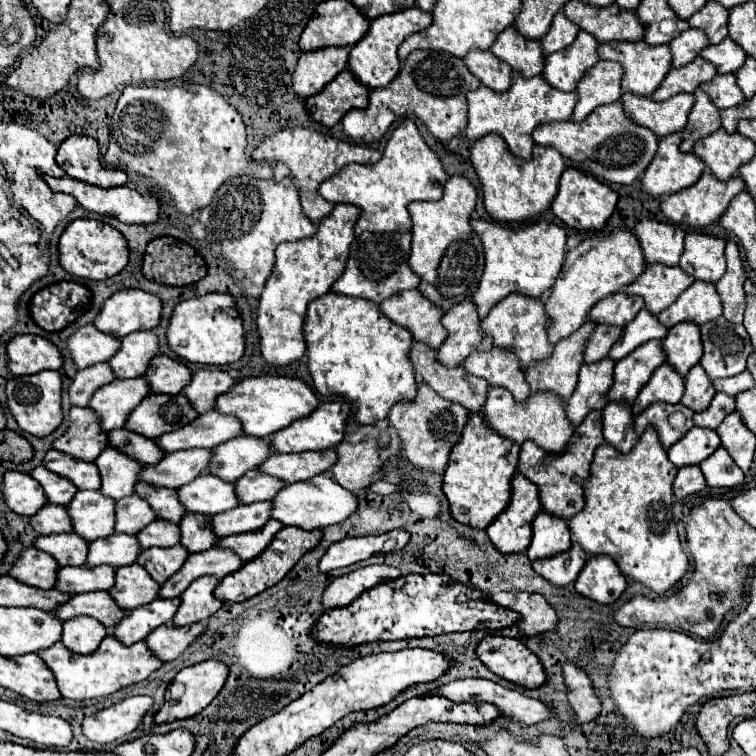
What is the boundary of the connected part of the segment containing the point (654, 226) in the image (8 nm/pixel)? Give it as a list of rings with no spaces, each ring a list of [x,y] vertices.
[[[642,219],[634,235],[640,241],[640,247],[644,251],[646,265],[666,265],[674,267],[678,265],[678,259],[684,249],[684,229],[674,227],[666,221],[654,221],[654,219]]]

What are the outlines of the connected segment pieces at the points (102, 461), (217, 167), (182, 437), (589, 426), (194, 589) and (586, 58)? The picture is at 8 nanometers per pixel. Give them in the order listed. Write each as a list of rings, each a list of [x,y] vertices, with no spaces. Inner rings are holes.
[[[106,447],[106,451],[102,451],[94,463],[100,471],[100,493],[104,497],[118,501],[134,493],[134,483],[138,481],[136,473],[140,467],[134,459],[122,455],[120,451],[114,451],[114,447]]]
[[[140,85],[126,87],[118,99],[110,125],[110,145],[104,159],[108,167],[132,171],[166,189],[174,201],[174,207],[184,215],[192,215],[212,201],[214,193],[226,179],[246,173],[248,161],[244,157],[244,147],[246,125],[242,123],[242,117],[210,87],[200,85],[196,91],[190,91],[186,87]]]
[[[208,411],[204,415],[198,415],[186,427],[180,427],[176,431],[170,431],[170,433],[158,437],[156,445],[162,447],[164,453],[194,449],[194,447],[212,449],[238,435],[242,435],[242,427],[238,427],[238,423],[234,423],[234,419],[226,419],[226,415]]]
[[[590,411],[586,415],[586,419],[576,427],[572,441],[568,443],[568,447],[562,455],[546,455],[546,451],[538,451],[538,447],[534,447],[534,443],[522,443],[520,459],[518,459],[518,471],[538,487],[542,509],[554,517],[570,519],[578,511],[582,511],[582,507],[584,507],[584,491],[582,491],[580,483],[574,479],[588,477],[590,463],[594,457],[594,449],[598,447],[598,441],[604,443],[600,419],[602,419],[602,415],[598,411]],[[598,421],[600,421],[600,429],[598,429]]]
[[[200,577],[190,583],[190,587],[180,597],[180,607],[172,619],[172,627],[184,627],[212,617],[222,607],[222,601],[212,595],[216,585],[218,579],[214,577]]]
[[[580,31],[572,45],[544,59],[542,79],[554,89],[574,91],[578,79],[586,73],[586,69],[598,63],[596,47],[596,39],[590,37],[590,33]]]

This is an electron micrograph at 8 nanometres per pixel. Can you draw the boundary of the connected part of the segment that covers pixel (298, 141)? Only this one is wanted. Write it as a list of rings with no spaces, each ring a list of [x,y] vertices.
[[[294,127],[294,129],[284,129],[282,133],[270,135],[266,137],[254,151],[252,151],[252,159],[256,163],[268,161],[268,163],[284,163],[290,169],[290,177],[296,181],[298,189],[300,189],[300,201],[302,201],[302,209],[304,215],[312,221],[312,223],[320,223],[320,219],[324,215],[330,215],[330,211],[334,209],[332,203],[324,201],[318,195],[318,185],[326,179],[330,179],[332,175],[336,175],[344,165],[348,163],[376,163],[380,161],[380,151],[364,147],[364,145],[354,145],[354,143],[344,143],[338,139],[332,139],[330,135],[312,131],[312,129],[304,129],[304,127]]]

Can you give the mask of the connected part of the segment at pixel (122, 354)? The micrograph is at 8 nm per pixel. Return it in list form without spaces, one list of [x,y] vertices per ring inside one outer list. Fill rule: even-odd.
[[[136,331],[122,337],[120,349],[112,355],[108,365],[116,379],[140,377],[150,359],[158,353],[158,339],[152,331]]]

